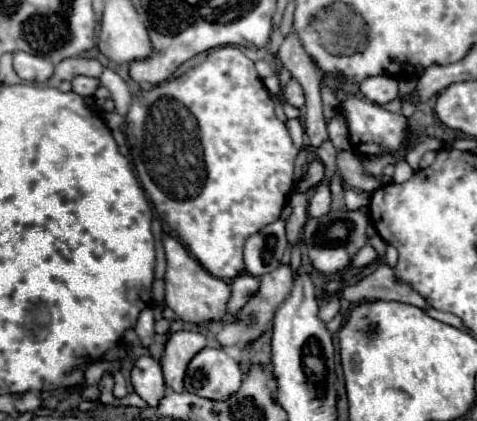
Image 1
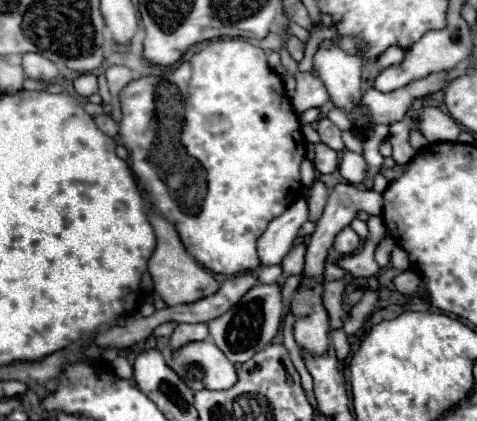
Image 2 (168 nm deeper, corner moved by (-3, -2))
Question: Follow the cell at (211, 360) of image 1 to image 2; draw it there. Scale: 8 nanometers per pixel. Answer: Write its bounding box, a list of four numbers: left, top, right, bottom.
[165,342,237,392]

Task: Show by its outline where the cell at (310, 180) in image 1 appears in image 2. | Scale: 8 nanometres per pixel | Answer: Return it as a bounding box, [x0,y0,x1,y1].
[313,144,339,174]

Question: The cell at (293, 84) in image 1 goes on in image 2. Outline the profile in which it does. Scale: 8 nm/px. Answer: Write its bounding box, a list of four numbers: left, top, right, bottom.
[293,72,329,114]

